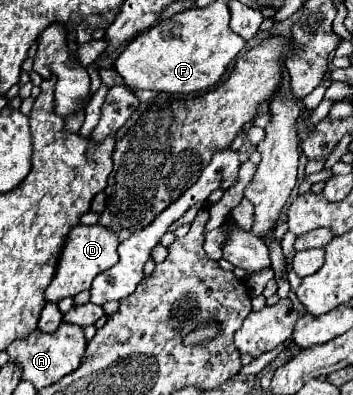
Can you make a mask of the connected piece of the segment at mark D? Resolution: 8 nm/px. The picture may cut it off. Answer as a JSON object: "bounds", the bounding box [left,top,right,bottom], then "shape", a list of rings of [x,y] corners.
{"bounds":[45,225,119,303],"shape":[[[75,225],[69,231],[67,241],[65,241],[65,245],[61,249],[55,277],[53,277],[51,285],[45,289],[45,299],[57,303],[57,301],[61,301],[65,297],[75,297],[77,293],[81,293],[85,289],[91,289],[91,281],[101,271],[107,271],[109,267],[113,267],[117,263],[117,259],[119,259],[117,247],[119,247],[117,235],[107,231],[105,227],[101,227],[101,225],[91,225],[91,227]]]}

